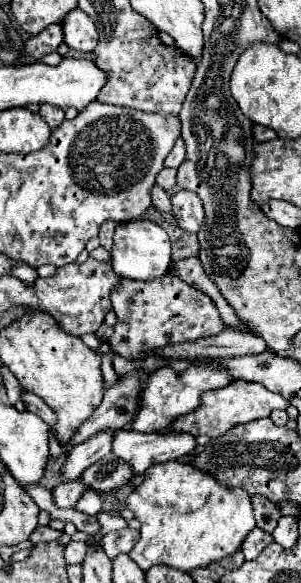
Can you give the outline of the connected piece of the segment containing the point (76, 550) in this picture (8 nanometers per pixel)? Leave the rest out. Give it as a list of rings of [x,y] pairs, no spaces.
[[[69,542],[65,546],[67,564],[83,564],[83,556],[87,556],[87,542]]]

